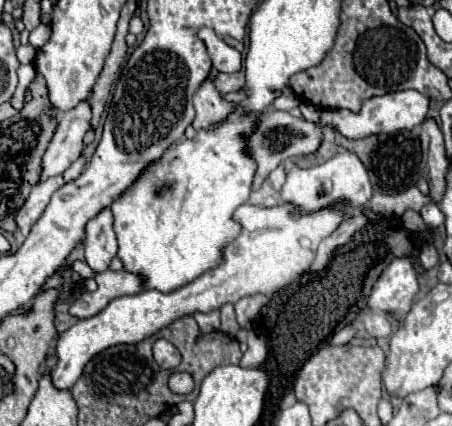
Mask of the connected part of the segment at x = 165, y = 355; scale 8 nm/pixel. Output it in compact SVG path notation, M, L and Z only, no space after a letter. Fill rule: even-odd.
M158 339L154 343L154 359L162 369L170 371L180 363L180 353L176 353L176 347L170 341Z

